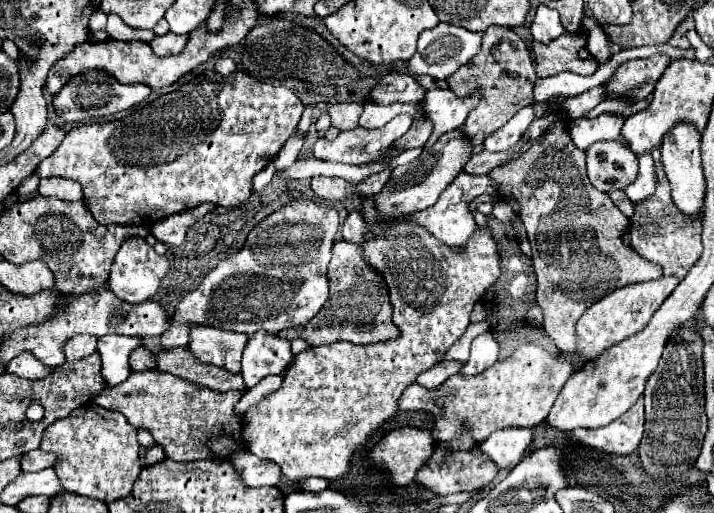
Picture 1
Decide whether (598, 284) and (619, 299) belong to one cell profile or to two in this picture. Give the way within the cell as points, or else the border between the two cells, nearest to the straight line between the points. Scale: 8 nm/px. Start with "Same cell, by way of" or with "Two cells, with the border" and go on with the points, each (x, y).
Two cells, with the border (577, 353), (576, 324), (582, 317), (582, 314), (590, 309), (592, 304), (611, 294), (614, 290), (619, 290), (630, 284), (655, 280), (663, 275)

